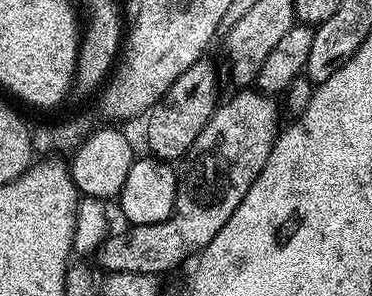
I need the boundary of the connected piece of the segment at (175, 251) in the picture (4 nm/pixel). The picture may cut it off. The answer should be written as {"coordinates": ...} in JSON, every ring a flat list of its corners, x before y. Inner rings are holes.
{"coordinates":[[241,88,236,93,234,98,227,102,222,101,218,105,211,120,207,120,203,132,195,136,195,144,191,144,187,161,184,163,185,174,183,170,177,183,177,203,173,205,173,214,159,224,129,226,122,234,110,233,95,253,95,259,103,271,110,274,162,276,161,274,167,273,168,270,175,269,184,258,192,259,194,255,204,250,206,244,217,235,219,228,223,228,223,224,231,220,235,208,239,208,243,196,247,196,247,188,251,188,259,172,263,172,263,164,267,164,267,156,271,156,271,148,277,143,279,127,282,125,282,111,279,109,276,97,263,94,256,88]]}

